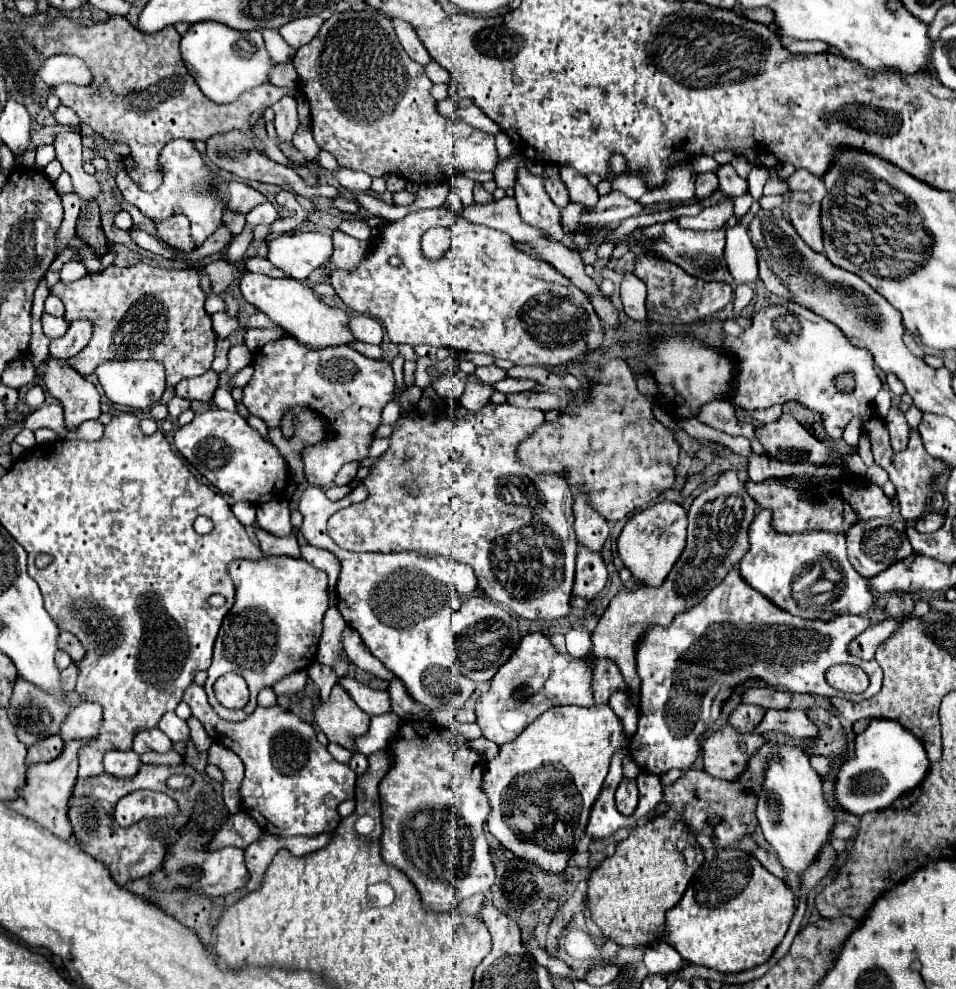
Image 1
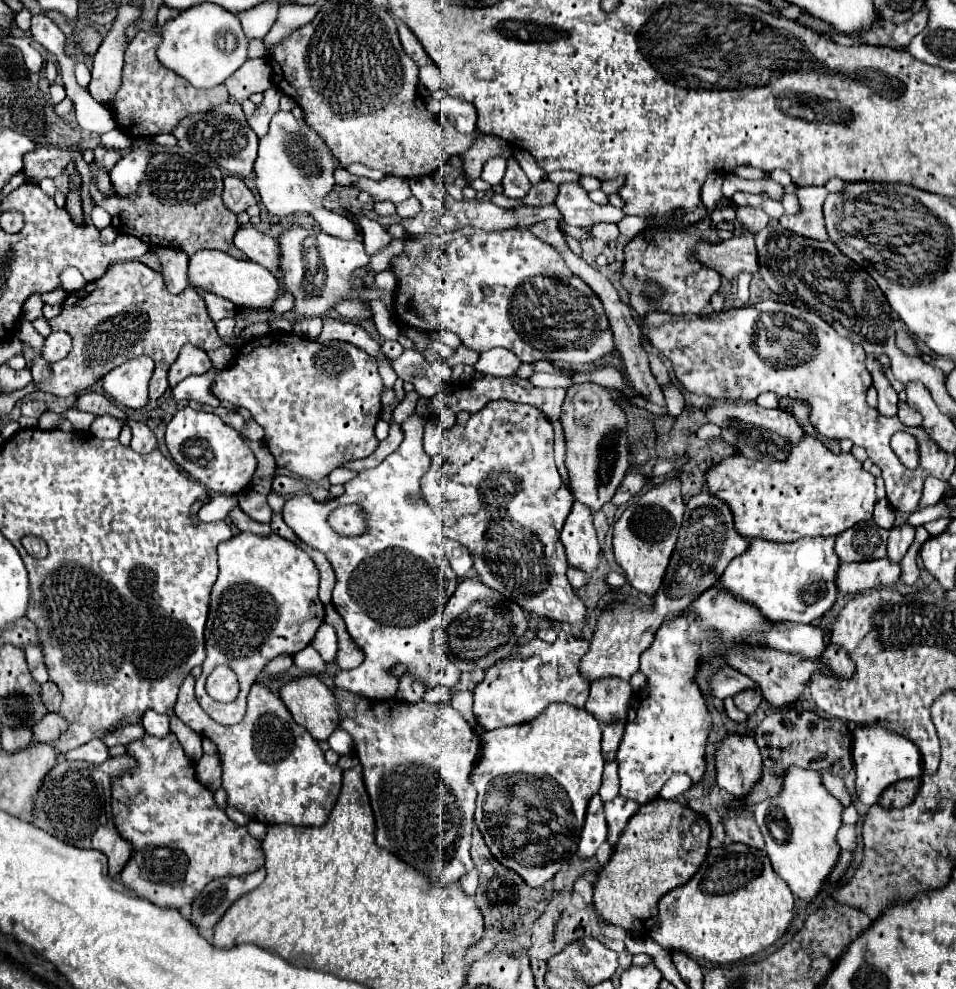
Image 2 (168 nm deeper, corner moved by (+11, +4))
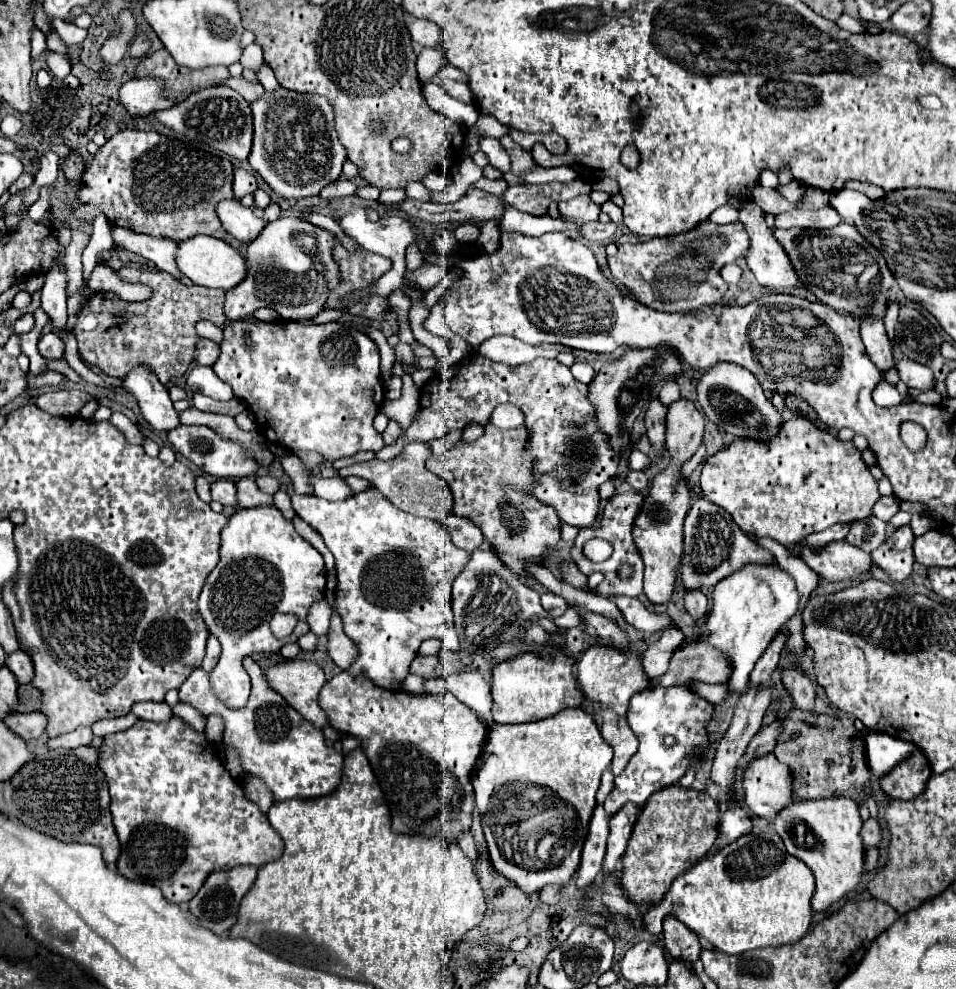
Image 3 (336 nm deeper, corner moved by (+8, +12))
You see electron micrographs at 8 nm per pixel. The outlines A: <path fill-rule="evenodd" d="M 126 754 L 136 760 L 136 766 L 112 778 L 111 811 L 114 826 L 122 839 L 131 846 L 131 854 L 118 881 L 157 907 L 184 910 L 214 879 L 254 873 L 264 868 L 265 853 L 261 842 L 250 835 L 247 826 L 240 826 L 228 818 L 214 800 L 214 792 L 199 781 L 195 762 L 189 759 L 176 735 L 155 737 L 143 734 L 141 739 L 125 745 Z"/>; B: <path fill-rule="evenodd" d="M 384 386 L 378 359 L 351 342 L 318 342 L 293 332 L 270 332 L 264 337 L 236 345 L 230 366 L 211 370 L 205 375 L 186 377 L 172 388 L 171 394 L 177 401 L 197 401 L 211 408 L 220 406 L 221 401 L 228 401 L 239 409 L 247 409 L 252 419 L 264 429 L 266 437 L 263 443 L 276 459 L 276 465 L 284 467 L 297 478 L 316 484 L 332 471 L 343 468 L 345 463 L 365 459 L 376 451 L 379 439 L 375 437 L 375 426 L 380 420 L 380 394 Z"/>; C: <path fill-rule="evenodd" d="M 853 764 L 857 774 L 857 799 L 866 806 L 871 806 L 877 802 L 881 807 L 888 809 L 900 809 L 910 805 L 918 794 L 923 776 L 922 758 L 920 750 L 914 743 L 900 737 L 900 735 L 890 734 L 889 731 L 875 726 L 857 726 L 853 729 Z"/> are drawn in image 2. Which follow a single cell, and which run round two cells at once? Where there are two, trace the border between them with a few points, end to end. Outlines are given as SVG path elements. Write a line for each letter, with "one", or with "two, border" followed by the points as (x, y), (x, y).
A: one
B: two, border (214, 371), (210, 389), (220, 401)
C: two, border (920, 778), (913, 776), (893, 782), (879, 795), (878, 801)

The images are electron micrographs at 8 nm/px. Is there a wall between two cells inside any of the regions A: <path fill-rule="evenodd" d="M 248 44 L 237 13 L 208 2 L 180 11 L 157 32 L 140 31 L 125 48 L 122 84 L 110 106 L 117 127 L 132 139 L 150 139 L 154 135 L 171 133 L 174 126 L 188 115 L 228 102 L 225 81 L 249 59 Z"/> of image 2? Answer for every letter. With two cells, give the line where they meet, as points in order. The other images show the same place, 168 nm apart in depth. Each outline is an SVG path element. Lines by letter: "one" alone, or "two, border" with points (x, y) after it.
A: two, border (158, 31), (160, 41), (155, 54), (167, 68), (198, 88), (224, 84)

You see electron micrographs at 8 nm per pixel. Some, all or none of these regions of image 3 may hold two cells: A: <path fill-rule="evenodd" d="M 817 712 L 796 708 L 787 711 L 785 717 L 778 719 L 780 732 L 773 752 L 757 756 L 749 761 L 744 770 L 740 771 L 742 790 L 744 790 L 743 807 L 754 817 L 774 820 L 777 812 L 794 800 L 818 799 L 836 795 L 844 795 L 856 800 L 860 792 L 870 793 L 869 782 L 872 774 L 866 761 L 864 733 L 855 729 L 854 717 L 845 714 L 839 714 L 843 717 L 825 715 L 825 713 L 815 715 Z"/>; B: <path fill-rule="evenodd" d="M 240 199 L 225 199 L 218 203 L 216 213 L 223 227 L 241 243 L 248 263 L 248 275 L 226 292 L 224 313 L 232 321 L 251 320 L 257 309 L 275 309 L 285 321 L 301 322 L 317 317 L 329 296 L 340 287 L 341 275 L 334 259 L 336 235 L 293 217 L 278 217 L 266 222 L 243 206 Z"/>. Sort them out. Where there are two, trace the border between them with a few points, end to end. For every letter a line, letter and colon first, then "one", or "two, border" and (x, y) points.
A: two, border (771, 752), (788, 767), (791, 778), (790, 789), (794, 799)
B: two, border (266, 222), (261, 232), (253, 240), (242, 246)

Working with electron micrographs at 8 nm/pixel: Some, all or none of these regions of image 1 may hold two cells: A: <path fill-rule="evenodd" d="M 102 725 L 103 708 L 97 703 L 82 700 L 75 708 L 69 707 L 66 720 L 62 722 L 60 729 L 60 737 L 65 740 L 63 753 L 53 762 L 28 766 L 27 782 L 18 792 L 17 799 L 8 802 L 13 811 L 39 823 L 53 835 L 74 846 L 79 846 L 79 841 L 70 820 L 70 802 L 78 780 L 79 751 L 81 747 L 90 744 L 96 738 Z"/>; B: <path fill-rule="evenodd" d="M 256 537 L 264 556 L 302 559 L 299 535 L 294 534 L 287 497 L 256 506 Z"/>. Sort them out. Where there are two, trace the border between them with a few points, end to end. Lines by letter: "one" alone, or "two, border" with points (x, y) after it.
A: two, border (93, 738), (74, 738), (65, 742)
B: two, border (255, 526), (257, 525), (261, 529), (277, 536), (293, 534)

